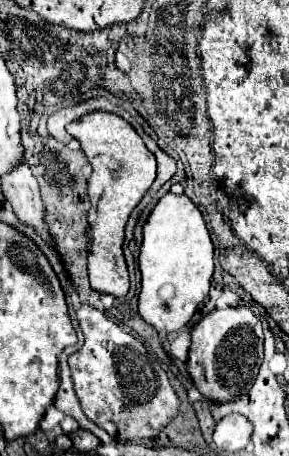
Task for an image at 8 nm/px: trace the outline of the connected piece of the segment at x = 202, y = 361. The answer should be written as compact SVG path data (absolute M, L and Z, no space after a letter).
M227 307L207 313L191 331L191 347L187 369L201 391L213 403L237 401L257 379L257 367L263 359L263 331L259 317L247 307Z

